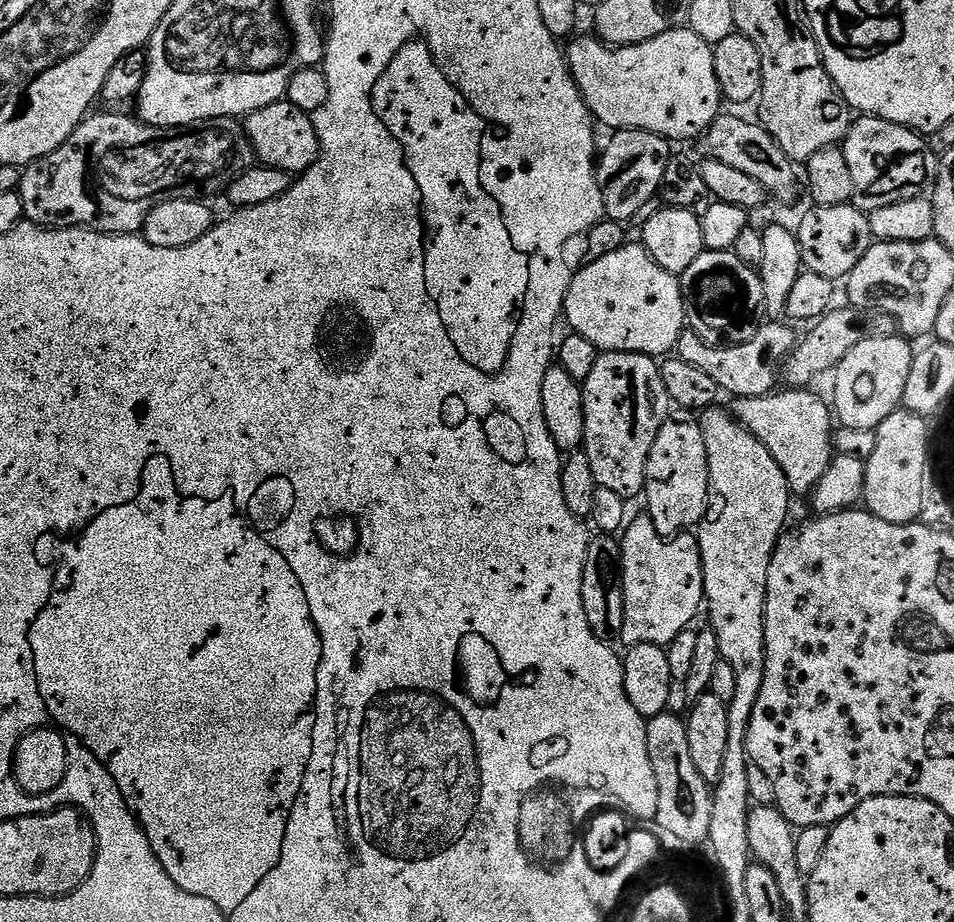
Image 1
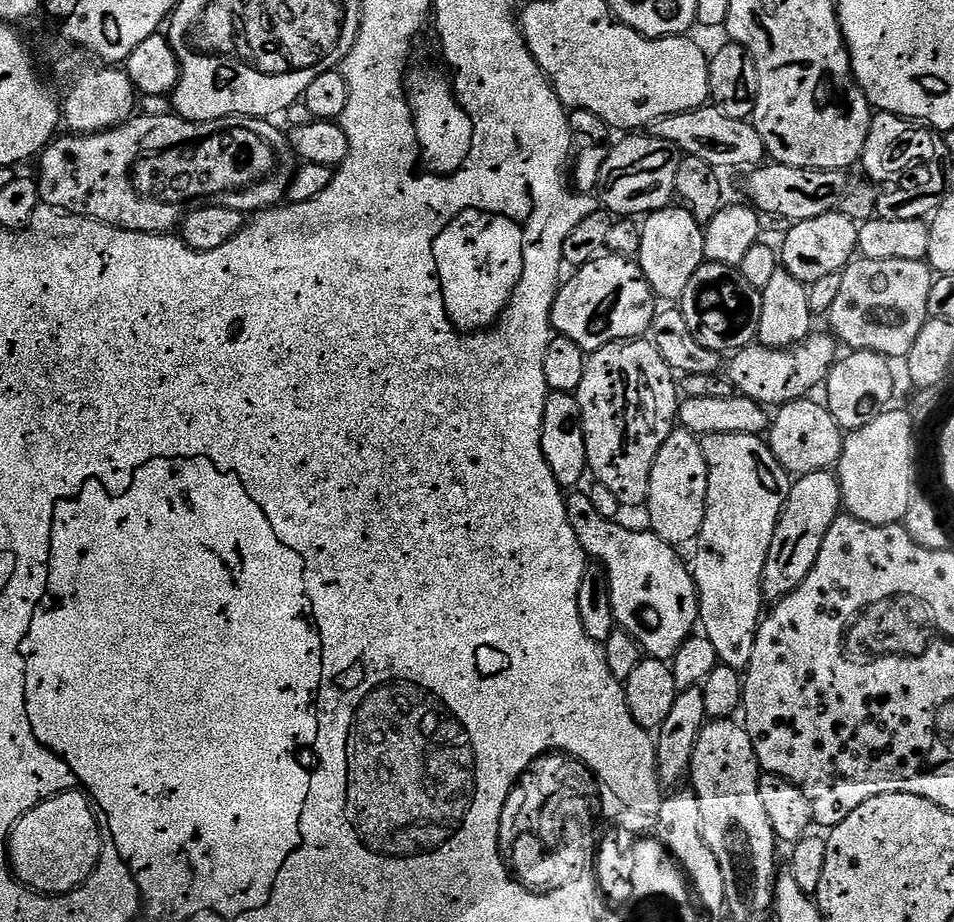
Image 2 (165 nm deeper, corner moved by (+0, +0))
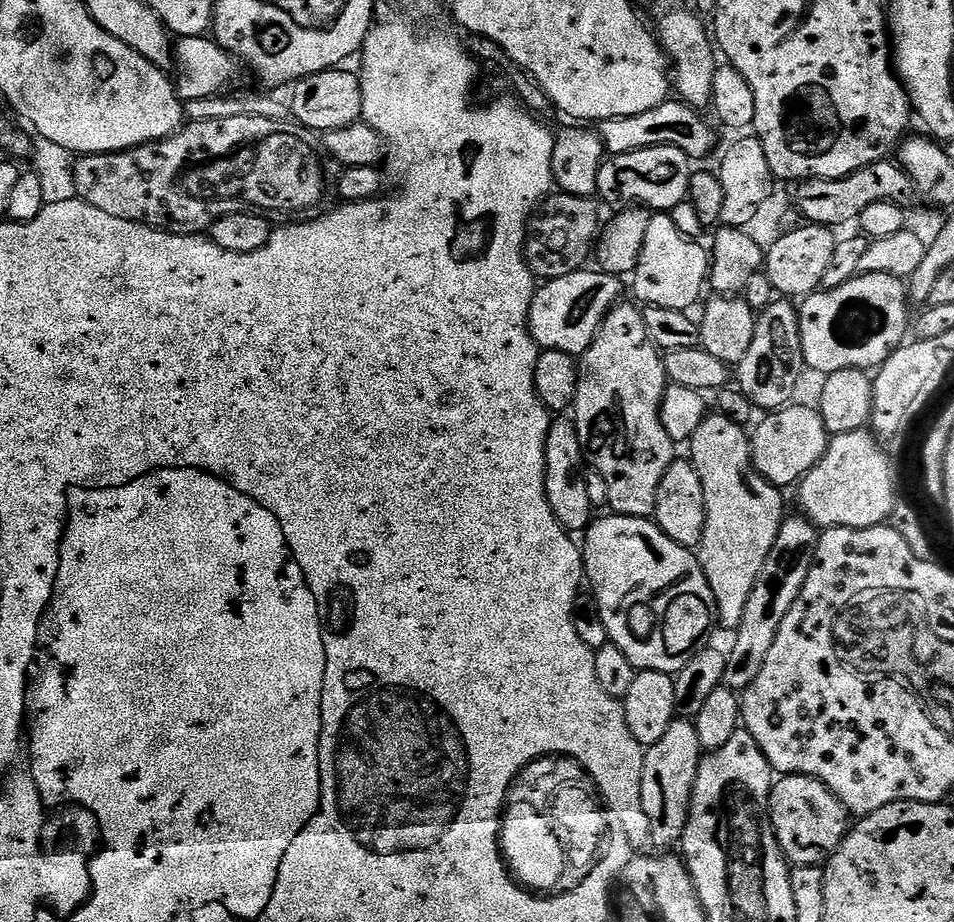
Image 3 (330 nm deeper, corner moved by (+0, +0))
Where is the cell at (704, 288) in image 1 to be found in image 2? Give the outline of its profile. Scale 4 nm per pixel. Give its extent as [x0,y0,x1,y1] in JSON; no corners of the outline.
[678,263,762,354]

